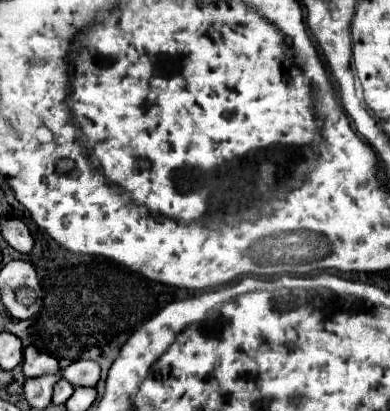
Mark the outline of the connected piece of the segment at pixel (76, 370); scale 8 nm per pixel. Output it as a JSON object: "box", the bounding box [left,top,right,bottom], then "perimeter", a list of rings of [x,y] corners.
{"box":[63,360,99,386],"perimeter":[[[93,360],[73,362],[63,370],[63,378],[73,386],[95,386],[99,382],[99,364]]]}

